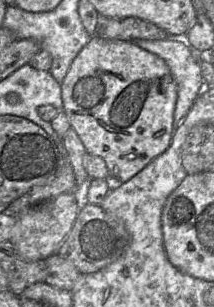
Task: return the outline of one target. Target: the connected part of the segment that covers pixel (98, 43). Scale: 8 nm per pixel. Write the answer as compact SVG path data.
M92 36L63 82L63 110L88 154L101 157L109 176L125 183L165 152L174 134L177 85L166 62L135 42Z

